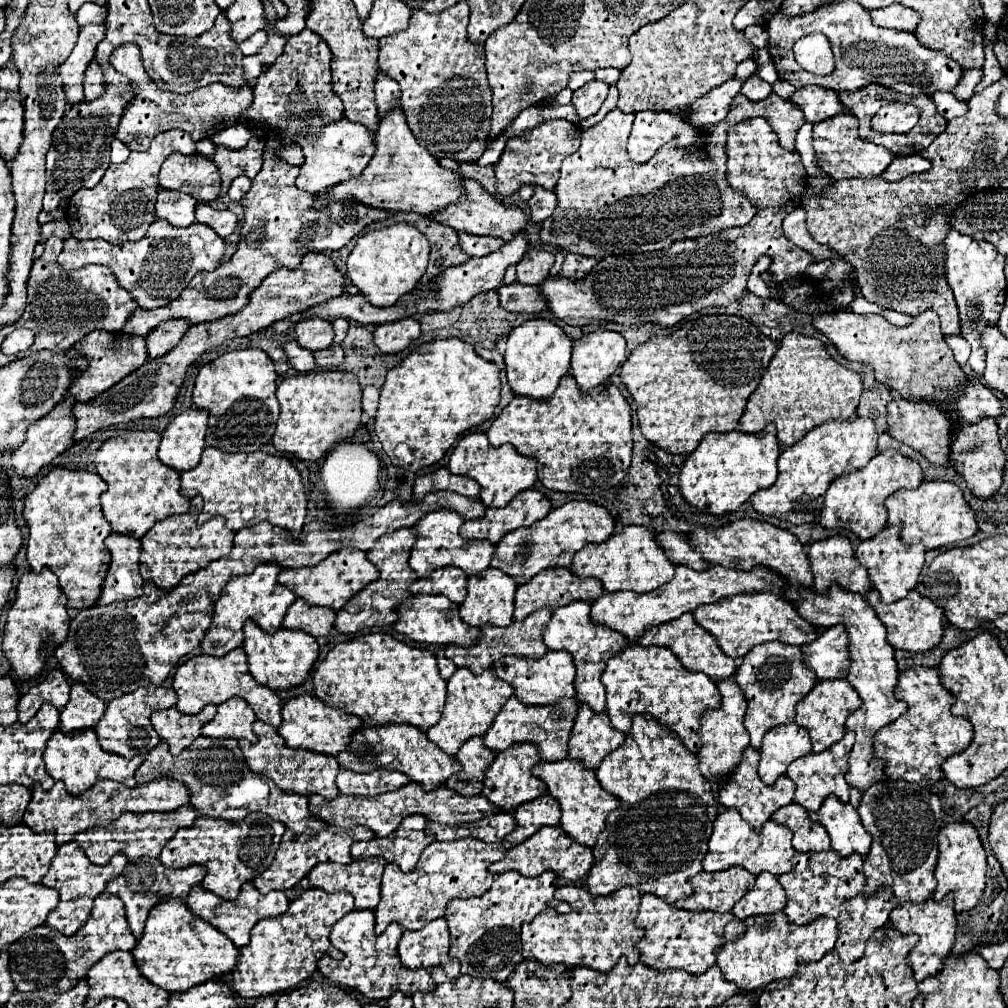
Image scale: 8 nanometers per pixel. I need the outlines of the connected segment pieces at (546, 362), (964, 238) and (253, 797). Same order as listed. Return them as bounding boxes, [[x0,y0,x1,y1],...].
[[505,320,571,402],[945,230,1007,376],[135,738,327,832]]

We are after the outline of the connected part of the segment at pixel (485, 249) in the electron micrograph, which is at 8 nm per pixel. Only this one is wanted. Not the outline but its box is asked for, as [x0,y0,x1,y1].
[459,234,505,258]

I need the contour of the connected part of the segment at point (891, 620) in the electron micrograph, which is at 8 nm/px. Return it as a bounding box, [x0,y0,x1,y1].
[865,590,943,652]

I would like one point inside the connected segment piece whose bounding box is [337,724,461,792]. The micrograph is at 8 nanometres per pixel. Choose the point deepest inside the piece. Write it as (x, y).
(413, 754)

